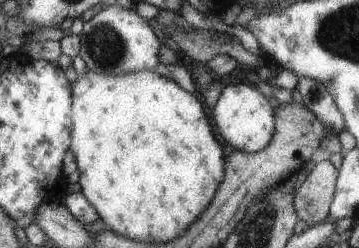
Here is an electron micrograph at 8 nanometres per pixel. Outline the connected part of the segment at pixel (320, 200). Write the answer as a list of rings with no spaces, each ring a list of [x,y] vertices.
[[[322,159],[313,166],[294,193],[294,212],[299,222],[315,225],[329,219],[328,211],[337,176],[337,168],[328,159]]]

